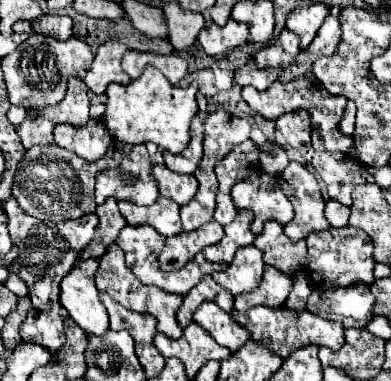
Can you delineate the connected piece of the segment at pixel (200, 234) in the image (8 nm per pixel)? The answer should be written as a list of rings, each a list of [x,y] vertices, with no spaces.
[[[212,220],[194,232],[180,232],[176,236],[166,238],[166,246],[164,246],[162,254],[158,256],[160,268],[164,272],[174,272],[174,270],[186,266],[186,262],[190,262],[190,258],[194,258],[206,246],[220,242],[222,236],[224,236],[222,226]]]

